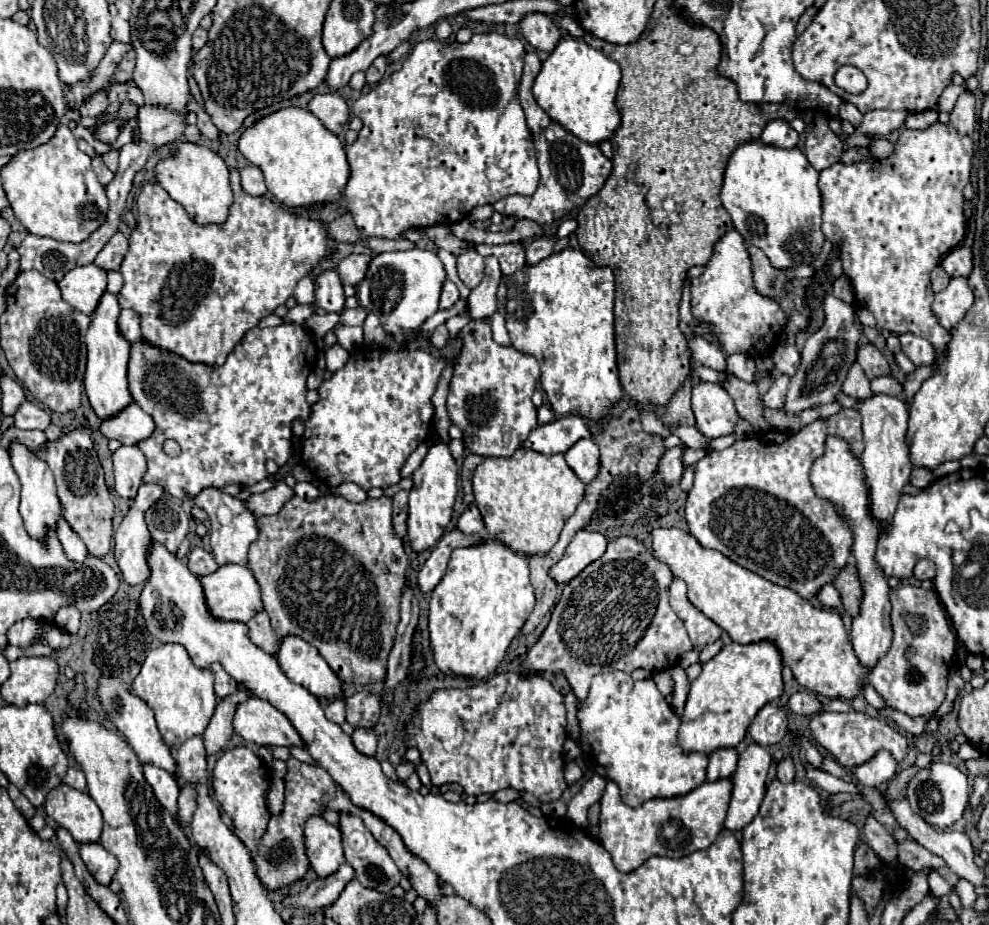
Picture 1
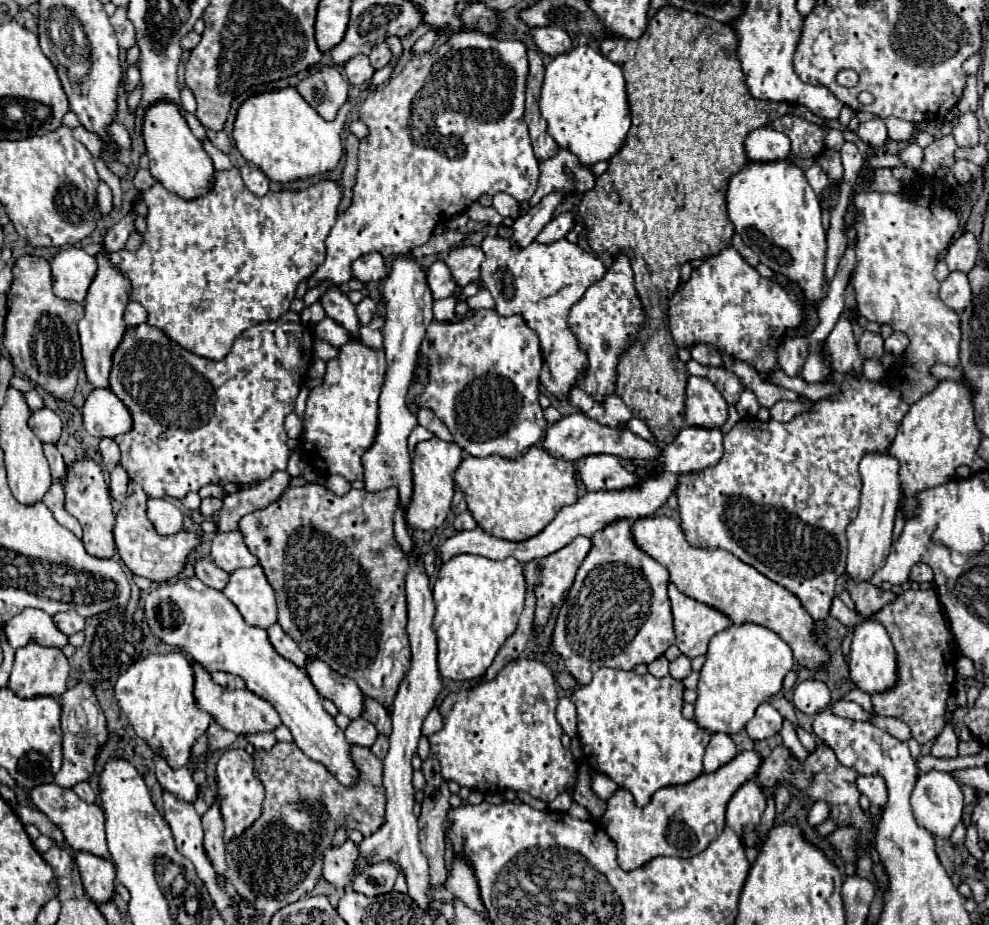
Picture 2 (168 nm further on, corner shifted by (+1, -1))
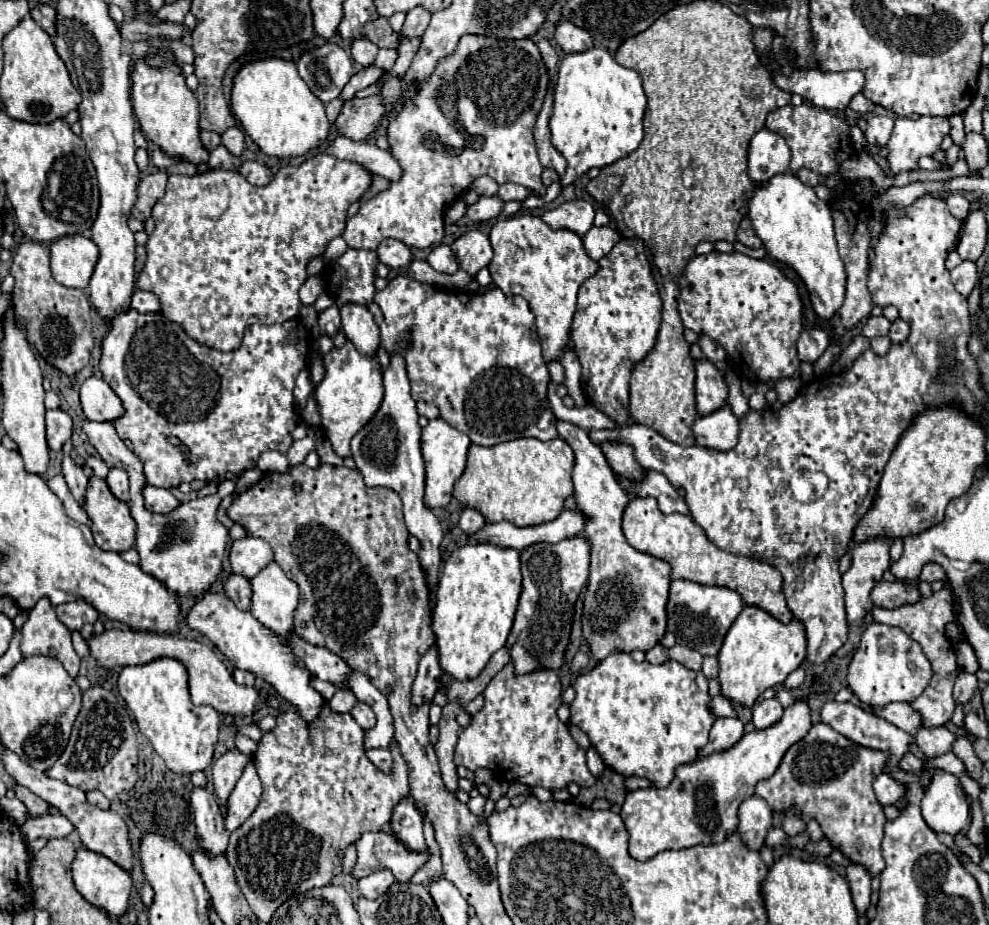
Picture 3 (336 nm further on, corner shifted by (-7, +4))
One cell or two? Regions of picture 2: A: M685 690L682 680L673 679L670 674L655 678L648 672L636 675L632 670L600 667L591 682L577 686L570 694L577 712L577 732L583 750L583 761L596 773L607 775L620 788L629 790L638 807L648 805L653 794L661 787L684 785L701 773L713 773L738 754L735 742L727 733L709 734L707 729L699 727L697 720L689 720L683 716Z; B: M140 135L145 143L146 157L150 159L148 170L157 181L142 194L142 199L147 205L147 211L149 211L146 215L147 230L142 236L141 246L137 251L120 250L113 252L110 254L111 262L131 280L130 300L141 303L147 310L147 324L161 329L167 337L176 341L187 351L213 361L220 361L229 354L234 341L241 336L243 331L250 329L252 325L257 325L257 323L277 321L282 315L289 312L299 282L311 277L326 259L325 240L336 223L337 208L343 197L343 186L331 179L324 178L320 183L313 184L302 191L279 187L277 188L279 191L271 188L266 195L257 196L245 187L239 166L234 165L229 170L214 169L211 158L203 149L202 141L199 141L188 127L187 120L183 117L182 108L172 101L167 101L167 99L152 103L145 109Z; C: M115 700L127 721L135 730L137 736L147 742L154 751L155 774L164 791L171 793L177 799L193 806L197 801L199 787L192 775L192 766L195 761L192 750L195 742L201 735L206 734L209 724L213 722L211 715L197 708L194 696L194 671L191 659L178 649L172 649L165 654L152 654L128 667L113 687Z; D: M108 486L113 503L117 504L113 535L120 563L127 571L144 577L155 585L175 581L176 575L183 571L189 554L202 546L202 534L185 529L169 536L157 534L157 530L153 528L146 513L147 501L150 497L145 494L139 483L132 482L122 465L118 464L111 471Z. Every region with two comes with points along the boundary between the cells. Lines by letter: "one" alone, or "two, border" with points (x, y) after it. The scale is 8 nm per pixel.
A: two, border (710, 734), (702, 757), (702, 770), (704, 772)
B: two, border (216, 170), (212, 174), (211, 186), (203, 194), (194, 198), (185, 198), (157, 182)
C: two, border (155, 754), (158, 754), (172, 768), (190, 767)
D: two, border (129, 477), (124, 501), (117, 505)

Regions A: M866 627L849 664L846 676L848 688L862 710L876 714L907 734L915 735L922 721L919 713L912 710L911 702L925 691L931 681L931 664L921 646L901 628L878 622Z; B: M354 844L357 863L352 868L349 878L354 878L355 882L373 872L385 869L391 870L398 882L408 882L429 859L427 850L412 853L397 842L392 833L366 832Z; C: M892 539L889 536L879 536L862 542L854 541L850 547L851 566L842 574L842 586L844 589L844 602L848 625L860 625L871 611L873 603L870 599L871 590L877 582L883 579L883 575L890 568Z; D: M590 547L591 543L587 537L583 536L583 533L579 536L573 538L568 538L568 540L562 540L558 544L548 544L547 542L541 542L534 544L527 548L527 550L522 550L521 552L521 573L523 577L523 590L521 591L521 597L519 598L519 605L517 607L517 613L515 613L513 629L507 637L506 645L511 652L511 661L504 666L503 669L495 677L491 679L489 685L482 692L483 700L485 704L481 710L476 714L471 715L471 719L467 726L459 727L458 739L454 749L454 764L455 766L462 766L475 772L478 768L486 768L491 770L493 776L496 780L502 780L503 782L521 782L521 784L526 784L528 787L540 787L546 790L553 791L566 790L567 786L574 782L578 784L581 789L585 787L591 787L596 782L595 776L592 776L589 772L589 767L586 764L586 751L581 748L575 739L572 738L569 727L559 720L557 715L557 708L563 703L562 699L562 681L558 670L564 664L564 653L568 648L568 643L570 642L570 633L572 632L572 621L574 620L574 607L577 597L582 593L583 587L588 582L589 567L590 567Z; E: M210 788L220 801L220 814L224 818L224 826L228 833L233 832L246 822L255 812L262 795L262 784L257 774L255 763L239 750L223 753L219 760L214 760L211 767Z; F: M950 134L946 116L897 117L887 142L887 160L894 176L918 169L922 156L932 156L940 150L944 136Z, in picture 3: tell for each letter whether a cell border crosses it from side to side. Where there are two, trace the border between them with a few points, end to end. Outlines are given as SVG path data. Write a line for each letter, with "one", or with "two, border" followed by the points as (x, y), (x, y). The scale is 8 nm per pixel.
A: two, border (857, 702), (862, 700), (878, 706), (892, 701), (910, 703)
B: one
C: one
D: two, border (511, 660), (514, 669), (518, 673), (543, 667), (555, 668), (557, 670)
E: two, border (251, 758), (243, 767), (236, 784), (230, 792), (225, 818)
F: one

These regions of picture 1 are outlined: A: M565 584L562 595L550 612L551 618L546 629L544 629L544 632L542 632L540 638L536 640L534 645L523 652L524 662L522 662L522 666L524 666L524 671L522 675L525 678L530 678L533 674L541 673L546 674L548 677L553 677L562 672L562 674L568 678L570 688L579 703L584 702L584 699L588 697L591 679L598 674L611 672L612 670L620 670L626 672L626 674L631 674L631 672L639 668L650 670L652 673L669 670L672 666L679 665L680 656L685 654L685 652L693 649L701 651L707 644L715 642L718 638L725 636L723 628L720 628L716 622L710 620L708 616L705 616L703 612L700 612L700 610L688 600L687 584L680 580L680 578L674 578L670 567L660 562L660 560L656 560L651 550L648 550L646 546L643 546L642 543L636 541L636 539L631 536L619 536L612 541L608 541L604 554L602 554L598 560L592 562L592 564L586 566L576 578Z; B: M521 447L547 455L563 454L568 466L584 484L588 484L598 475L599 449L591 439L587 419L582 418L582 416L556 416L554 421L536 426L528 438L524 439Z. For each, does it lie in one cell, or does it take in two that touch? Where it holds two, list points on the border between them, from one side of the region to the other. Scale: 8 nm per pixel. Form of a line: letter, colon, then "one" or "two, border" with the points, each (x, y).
A: two, border (673, 577), (668, 588), (668, 603), (683, 623), (693, 648)
B: two, border (590, 437), (581, 437), (564, 454)

